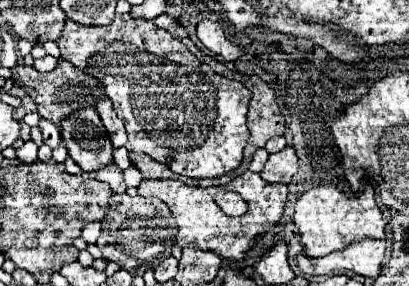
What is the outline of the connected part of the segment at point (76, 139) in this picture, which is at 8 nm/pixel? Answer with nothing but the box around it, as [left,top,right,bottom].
[59,106,113,172]

